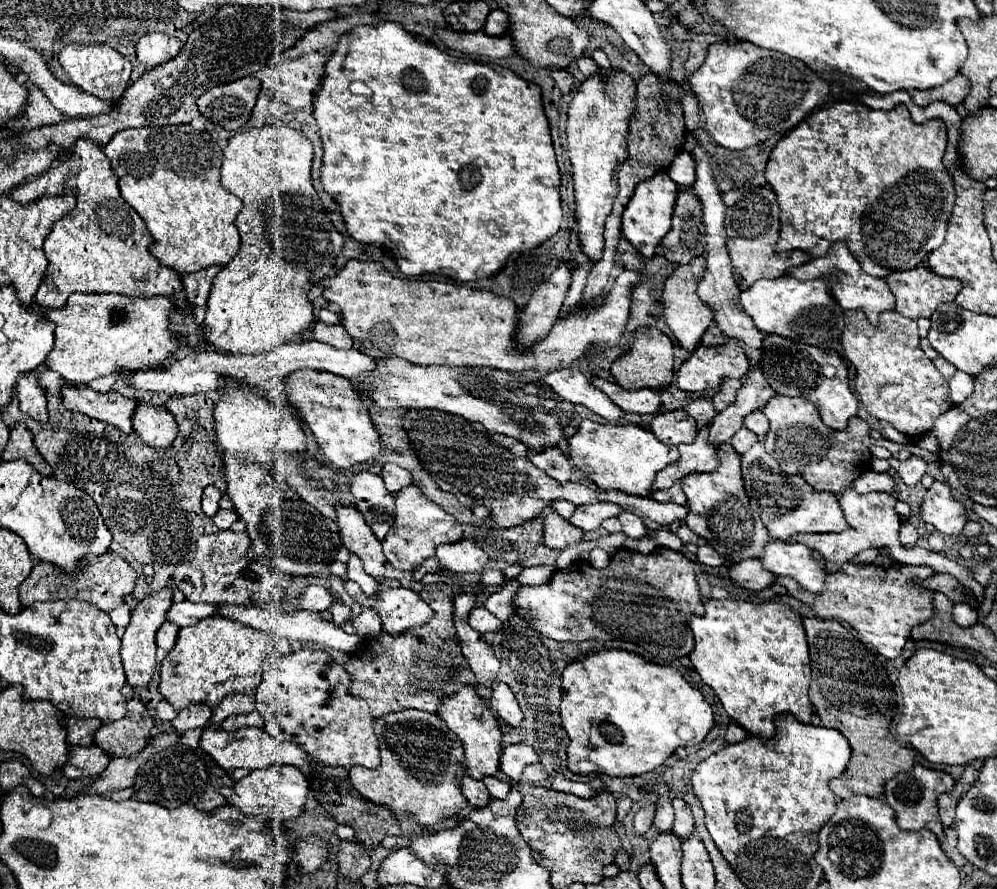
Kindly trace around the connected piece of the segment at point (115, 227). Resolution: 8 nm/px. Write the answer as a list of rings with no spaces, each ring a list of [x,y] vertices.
[[[79,140],[73,146],[71,156],[63,160],[61,164],[53,166],[49,172],[41,174],[35,180],[29,180],[9,192],[11,200],[19,204],[31,204],[41,196],[61,196],[63,192],[73,192],[75,194],[75,208],[59,218],[53,228],[49,238],[45,240],[45,254],[49,260],[47,274],[35,294],[35,304],[41,308],[63,308],[65,300],[73,292],[83,292],[83,294],[121,294],[121,296],[131,296],[131,298],[149,298],[149,296],[175,296],[181,292],[183,284],[177,276],[175,270],[163,266],[151,252],[149,244],[153,244],[153,238],[141,220],[141,216],[123,200],[119,188],[117,188],[117,176],[113,176],[113,170],[109,168],[109,158],[105,156],[103,148],[93,148],[89,140]]]

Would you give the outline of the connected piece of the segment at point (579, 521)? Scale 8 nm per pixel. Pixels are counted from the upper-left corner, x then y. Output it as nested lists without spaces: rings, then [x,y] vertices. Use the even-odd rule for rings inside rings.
[[[593,502],[593,504],[581,504],[573,512],[571,518],[567,518],[569,524],[581,528],[581,530],[597,530],[601,520],[617,516],[621,508],[617,504],[607,504],[607,502]]]

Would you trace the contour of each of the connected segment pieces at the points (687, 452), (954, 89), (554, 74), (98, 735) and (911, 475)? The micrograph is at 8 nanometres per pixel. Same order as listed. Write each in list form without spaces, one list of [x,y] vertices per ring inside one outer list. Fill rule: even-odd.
[[[707,424],[705,428],[701,428],[697,432],[697,438],[693,444],[681,444],[679,446],[679,452],[681,452],[679,460],[657,474],[655,490],[669,488],[675,482],[679,482],[681,478],[685,478],[687,474],[715,472],[715,468],[719,466],[717,450],[719,450],[719,446],[709,442],[709,424]]]
[[[957,74],[953,80],[949,80],[949,84],[943,84],[941,88],[929,88],[925,92],[911,92],[913,100],[917,106],[929,106],[931,102],[947,102],[949,106],[957,106],[965,100],[965,96],[969,94],[969,80],[965,80],[965,76]]]
[[[551,70],[549,76],[555,80],[555,84],[559,86],[561,94],[569,94],[569,92],[571,92],[571,88],[573,88],[573,78],[571,78],[571,74],[569,74],[567,70]]]
[[[127,684],[123,688],[123,696],[127,698],[127,716],[117,722],[103,724],[95,732],[95,744],[111,756],[135,756],[141,752],[155,726],[133,686]]]
[[[911,456],[909,460],[905,460],[905,462],[901,462],[897,468],[895,468],[895,472],[897,472],[897,478],[903,482],[903,484],[907,484],[907,486],[915,486],[919,480],[921,480],[921,476],[927,472],[927,462],[925,460],[921,460],[921,458],[917,458],[917,456]]]

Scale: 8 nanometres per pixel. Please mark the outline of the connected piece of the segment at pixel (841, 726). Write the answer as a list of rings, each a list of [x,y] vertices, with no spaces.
[[[803,618],[807,632],[813,680],[809,698],[821,718],[821,726],[839,730],[851,744],[851,760],[841,778],[829,782],[829,788],[839,796],[865,794],[879,798],[883,786],[897,772],[912,772],[915,750],[901,746],[891,734],[891,720],[895,716],[895,692],[893,684],[879,662],[879,658],[867,650],[867,646],[855,638],[837,620]]]

